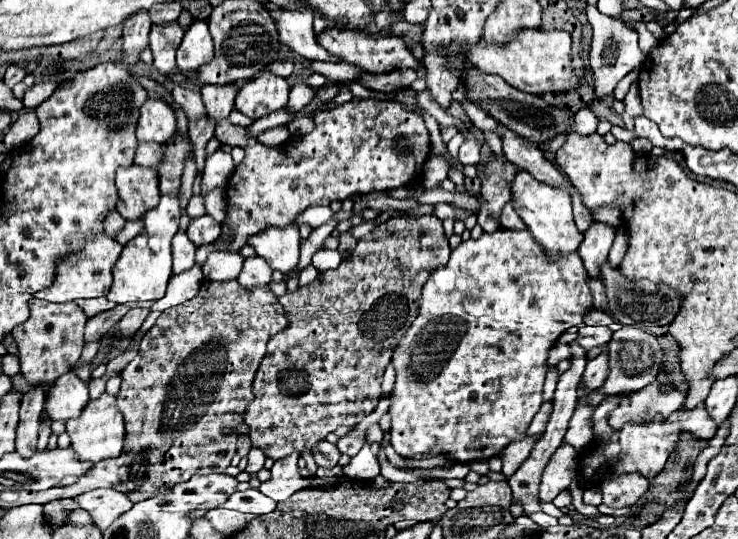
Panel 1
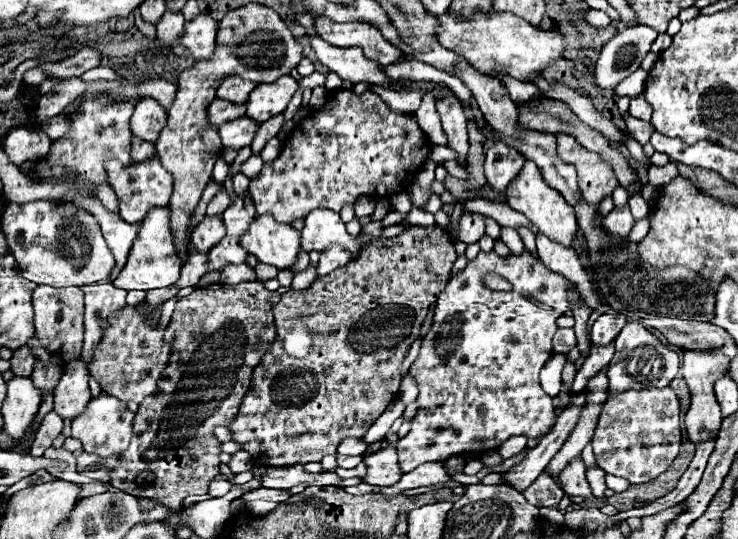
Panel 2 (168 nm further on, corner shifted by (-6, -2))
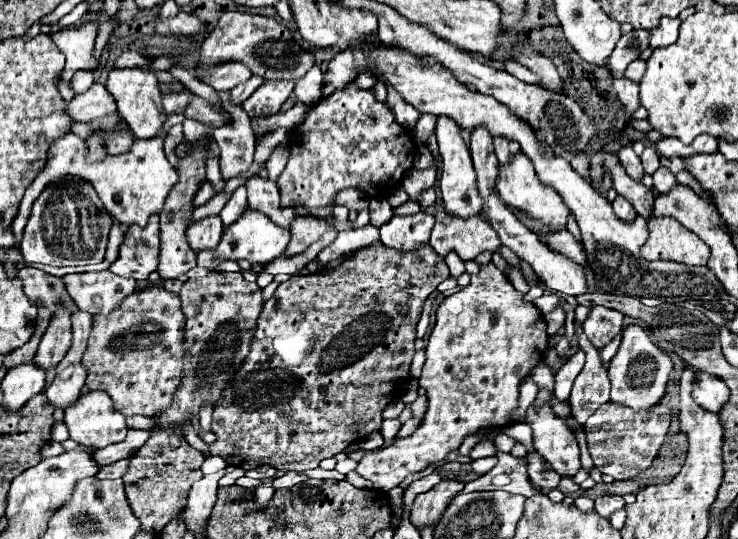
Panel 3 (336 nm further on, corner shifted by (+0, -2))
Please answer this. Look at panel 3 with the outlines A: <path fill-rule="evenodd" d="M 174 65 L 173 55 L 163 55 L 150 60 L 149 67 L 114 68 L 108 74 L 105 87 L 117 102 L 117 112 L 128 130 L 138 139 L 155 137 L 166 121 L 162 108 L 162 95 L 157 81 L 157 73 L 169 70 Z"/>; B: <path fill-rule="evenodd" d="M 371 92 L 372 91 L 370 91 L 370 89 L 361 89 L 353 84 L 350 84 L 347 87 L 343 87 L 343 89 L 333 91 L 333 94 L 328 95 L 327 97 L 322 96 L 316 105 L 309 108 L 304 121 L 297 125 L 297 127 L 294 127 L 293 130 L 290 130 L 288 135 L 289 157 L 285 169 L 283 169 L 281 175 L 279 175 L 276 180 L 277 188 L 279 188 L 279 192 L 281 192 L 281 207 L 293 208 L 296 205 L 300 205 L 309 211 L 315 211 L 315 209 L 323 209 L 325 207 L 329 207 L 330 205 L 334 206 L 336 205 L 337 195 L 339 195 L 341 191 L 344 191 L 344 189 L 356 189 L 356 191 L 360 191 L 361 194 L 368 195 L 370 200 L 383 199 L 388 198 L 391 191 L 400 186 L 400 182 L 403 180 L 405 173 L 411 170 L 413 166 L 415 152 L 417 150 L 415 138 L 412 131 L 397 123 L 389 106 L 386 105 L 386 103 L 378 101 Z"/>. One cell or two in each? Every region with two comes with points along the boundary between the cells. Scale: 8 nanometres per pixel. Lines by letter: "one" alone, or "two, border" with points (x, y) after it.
A: one
B: one

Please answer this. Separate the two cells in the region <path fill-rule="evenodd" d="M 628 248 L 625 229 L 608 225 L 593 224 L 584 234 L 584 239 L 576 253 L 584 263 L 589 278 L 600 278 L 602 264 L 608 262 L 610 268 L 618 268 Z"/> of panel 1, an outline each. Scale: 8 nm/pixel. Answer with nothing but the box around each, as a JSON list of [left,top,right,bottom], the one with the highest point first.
[[576,223,615,278],[607,227,628,268]]

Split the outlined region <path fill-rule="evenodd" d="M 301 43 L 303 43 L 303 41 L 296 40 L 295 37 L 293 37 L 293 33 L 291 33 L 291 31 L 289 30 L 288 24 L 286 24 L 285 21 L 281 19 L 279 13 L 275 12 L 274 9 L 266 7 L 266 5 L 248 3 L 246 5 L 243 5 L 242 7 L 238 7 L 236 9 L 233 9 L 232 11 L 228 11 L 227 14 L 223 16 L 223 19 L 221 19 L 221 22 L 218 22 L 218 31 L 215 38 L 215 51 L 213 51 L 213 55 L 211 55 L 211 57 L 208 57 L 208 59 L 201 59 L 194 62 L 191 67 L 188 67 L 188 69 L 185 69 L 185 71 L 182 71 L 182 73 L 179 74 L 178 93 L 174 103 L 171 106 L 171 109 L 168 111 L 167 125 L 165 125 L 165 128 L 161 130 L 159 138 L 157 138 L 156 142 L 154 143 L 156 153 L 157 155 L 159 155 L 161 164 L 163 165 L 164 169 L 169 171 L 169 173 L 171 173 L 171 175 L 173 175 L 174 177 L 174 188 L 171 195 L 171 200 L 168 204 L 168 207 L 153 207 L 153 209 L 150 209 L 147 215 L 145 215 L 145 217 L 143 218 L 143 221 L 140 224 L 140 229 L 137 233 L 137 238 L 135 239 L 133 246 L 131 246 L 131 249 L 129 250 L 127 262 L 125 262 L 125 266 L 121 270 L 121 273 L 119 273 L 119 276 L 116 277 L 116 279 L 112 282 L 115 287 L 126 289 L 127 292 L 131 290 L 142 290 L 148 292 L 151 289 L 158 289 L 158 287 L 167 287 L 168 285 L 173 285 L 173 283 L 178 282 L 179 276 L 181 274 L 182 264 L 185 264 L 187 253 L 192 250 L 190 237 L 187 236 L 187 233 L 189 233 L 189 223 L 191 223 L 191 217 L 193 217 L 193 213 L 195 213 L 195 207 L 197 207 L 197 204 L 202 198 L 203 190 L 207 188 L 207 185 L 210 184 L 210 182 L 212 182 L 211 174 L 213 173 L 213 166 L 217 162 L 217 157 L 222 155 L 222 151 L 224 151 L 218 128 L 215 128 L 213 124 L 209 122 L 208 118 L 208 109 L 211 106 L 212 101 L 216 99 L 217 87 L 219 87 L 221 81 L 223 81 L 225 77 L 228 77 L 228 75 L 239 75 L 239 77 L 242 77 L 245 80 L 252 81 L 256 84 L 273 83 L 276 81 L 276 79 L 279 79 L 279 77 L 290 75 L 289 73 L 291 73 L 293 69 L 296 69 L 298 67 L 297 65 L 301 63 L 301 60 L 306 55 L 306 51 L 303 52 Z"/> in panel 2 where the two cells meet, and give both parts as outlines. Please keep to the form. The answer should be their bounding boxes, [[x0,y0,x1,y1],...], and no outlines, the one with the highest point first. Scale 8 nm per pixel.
[[154,3,306,264],[113,207,182,292]]

